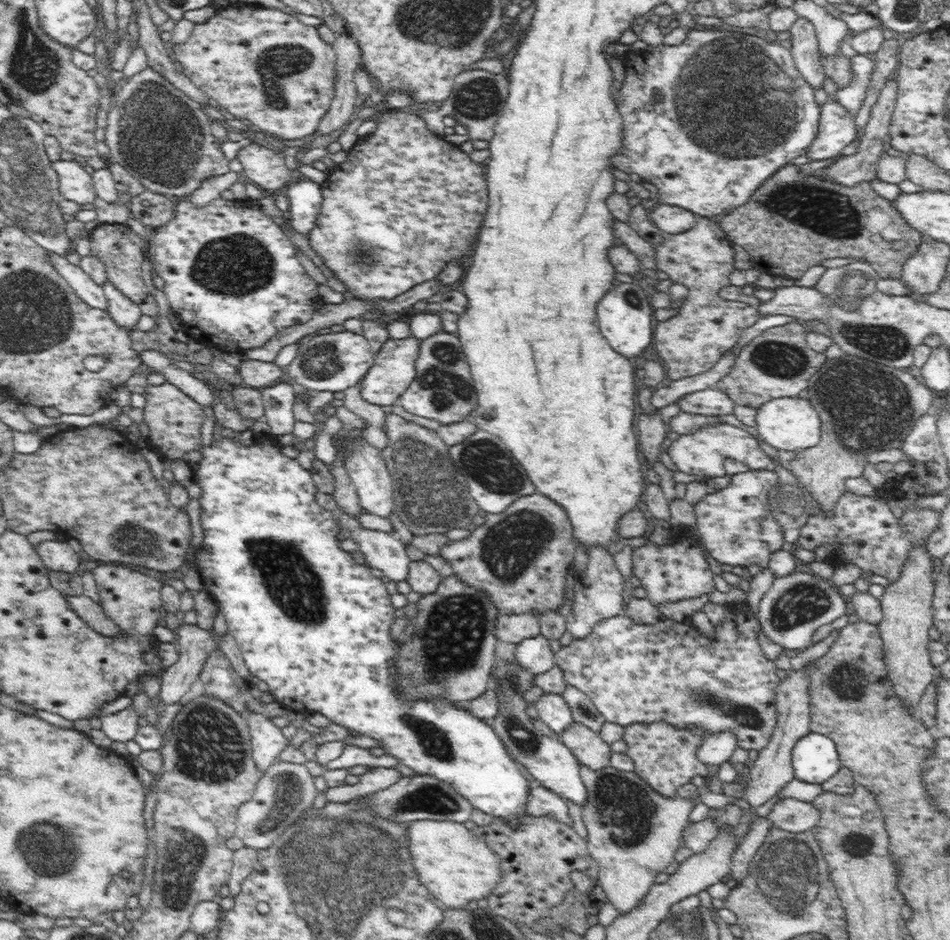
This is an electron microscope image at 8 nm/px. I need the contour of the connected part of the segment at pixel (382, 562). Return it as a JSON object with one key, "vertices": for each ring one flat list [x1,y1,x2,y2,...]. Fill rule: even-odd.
{"vertices":[[340,508,332,511,338,521,338,530,347,528,352,540,357,542,358,551,364,554,367,568,391,581,407,581,410,558,400,538,386,533,360,527,360,516,348,515]]}

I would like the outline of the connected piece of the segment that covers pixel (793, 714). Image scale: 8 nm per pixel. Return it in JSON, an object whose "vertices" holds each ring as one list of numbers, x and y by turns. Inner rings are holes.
{"vertices":[[805,667,799,670,788,670,788,676,779,682,776,691,777,709,776,728,770,742,758,751,758,757,749,767,750,781,745,790,745,800,750,806,762,806,767,800,782,792,782,788,795,778,791,763,791,752,797,740,810,731,810,695,808,694,808,673]]}

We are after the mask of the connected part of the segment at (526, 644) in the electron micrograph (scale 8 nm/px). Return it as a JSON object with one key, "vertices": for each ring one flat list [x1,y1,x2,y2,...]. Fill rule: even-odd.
{"vertices":[[542,633,521,640,514,650,514,661,530,671,532,680,555,665,554,656,551,640]]}

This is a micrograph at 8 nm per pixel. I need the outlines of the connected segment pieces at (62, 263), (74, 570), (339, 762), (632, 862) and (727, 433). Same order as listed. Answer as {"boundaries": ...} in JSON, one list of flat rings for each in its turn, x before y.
{"boundaries":[[[49,251,46,253,48,253,50,263,56,267,56,271,66,279,66,282,70,283,74,294,92,308,107,310,106,295,100,285,96,284,79,266,71,264,66,257,58,253,52,254]],[[47,540,35,546,44,567,50,571,80,575,80,556,65,540]],[[346,745,342,754,328,762,324,768,326,769,345,769,351,766,368,766,373,767,384,767,384,768,395,768,400,763,396,756,383,755,374,756,368,749,358,747,356,745]],[[580,764,580,774,587,790,586,802,581,808,582,820,588,831,587,847,592,858,598,863,597,879,607,900,624,915,638,907,648,894,657,874,666,872,666,868,674,862,674,852,682,845,681,832,690,822,688,815,700,799,675,796,666,798,636,773,618,770,610,765,597,771]],[[728,423,712,424,691,434,680,435,678,440,670,444,667,453,681,472,704,477,705,480,724,476,730,479,724,469,724,461,728,458,745,463,754,471,775,470,773,460,764,453,755,438,746,430]]]}

